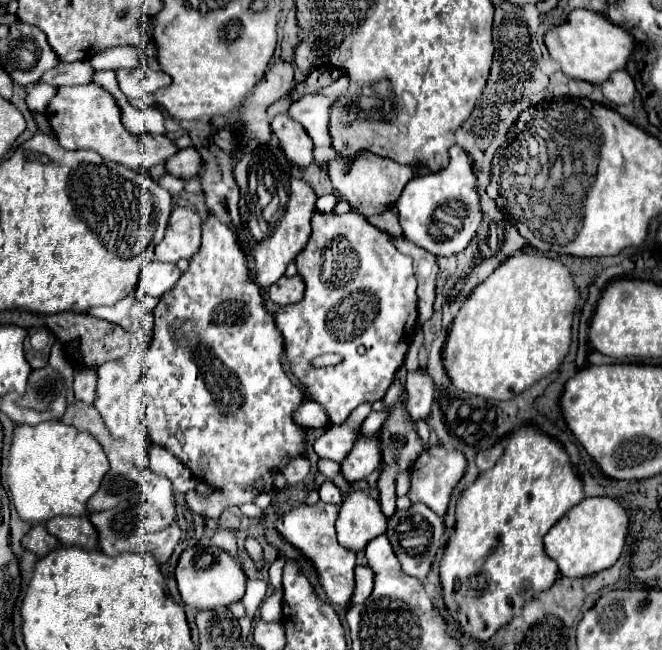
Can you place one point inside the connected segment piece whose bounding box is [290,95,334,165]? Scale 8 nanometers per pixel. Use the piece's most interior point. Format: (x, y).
(313, 111)

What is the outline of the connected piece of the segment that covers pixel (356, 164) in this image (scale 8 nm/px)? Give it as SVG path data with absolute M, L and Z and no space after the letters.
M360 150L348 172L344 171L346 161L334 155L329 161L329 177L335 191L340 193L356 211L364 217L386 211L392 203L398 201L404 185L414 177L410 165L400 165L392 159L384 159L367 150Z

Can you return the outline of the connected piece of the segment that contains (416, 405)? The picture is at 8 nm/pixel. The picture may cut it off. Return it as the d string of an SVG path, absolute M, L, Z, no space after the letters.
M418 369L416 373L406 375L406 407L408 417L412 417L412 423L426 421L430 417L430 407L434 399L434 385L430 375L424 369Z

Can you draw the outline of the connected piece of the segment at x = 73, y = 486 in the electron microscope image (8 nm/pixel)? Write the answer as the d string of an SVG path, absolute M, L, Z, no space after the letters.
M48 421L34 427L18 425L14 429L8 487L18 517L26 523L46 523L58 515L86 515L86 503L100 489L106 473L108 459L102 445L88 431L80 431L62 421Z

